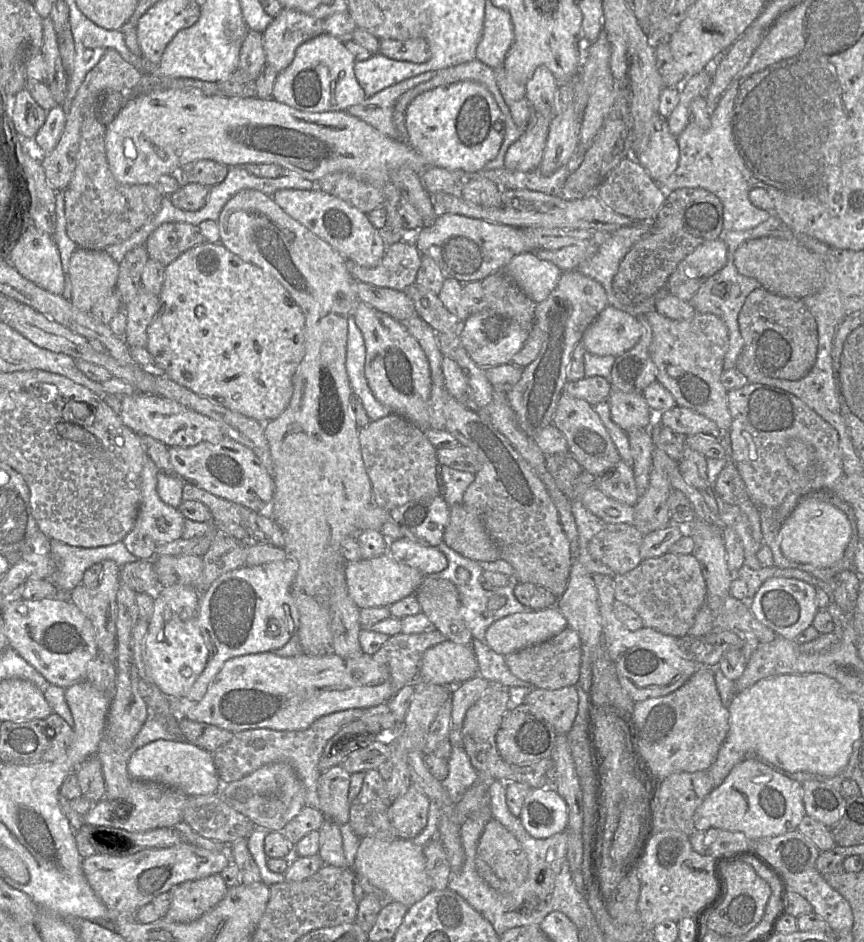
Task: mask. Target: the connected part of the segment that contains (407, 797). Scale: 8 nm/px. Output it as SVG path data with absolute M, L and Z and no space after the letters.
M416 786L396 798L388 810L388 818L398 839L412 840L426 826L430 799Z

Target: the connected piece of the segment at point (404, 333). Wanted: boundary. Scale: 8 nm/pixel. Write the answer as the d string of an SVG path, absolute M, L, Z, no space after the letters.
M357 303L353 316L364 338L365 377L373 395L392 413L428 429L431 372L421 346L400 322L365 303Z

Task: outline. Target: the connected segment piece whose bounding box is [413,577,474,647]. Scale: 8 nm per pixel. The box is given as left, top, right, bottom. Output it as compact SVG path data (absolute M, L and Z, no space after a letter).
M425 577L413 595L421 606L421 612L448 641L471 647L474 638L461 617L458 590L452 582Z

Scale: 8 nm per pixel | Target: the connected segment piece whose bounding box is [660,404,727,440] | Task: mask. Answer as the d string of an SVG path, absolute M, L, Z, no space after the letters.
M676 404L661 414L660 423L683 437L706 434L720 440L720 436L727 435L727 432L722 431L714 421Z

